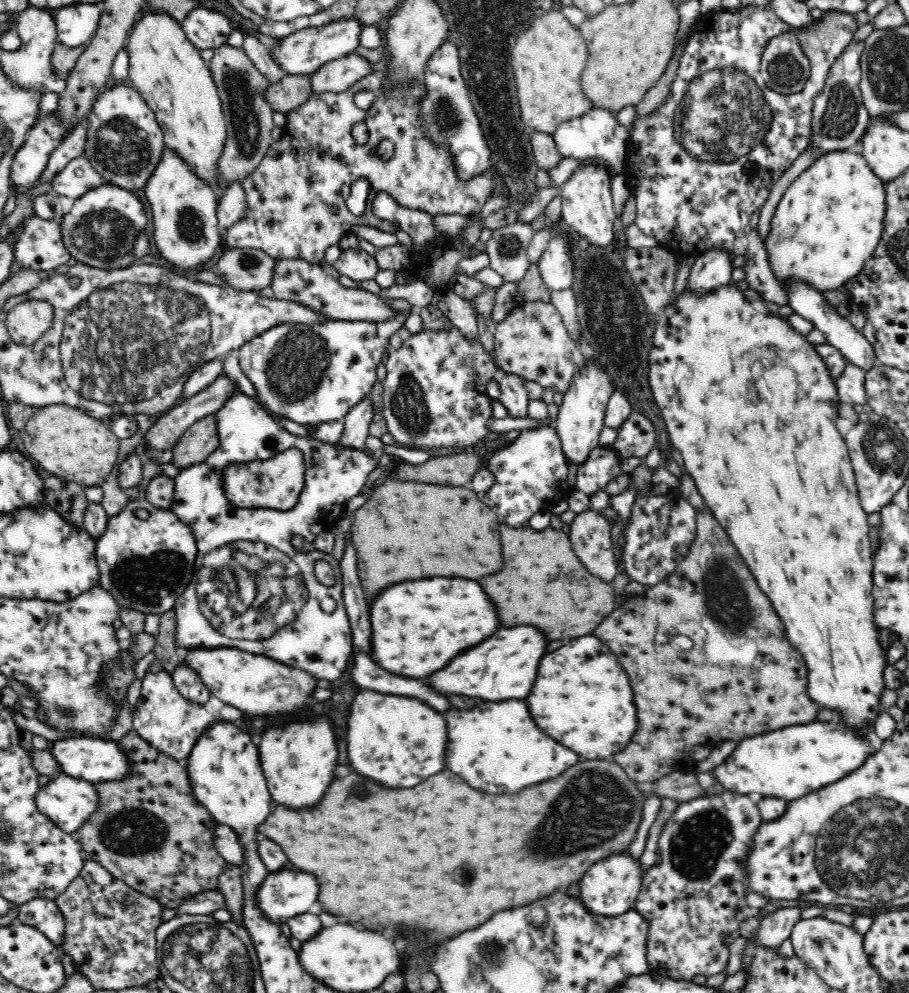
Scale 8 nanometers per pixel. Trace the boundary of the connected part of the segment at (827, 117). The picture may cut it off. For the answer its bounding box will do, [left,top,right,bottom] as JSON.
[806,41,871,154]

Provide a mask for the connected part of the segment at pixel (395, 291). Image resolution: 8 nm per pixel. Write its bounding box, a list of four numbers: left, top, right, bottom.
[378,280,435,314]

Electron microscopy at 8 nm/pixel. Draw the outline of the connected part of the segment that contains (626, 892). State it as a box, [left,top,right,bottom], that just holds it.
[580,852,643,917]

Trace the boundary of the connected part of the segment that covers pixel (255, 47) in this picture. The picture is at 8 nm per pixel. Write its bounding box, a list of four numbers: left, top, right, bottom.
[241,33,285,84]

